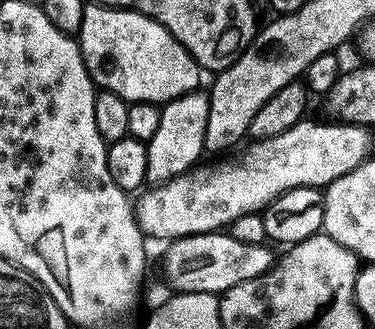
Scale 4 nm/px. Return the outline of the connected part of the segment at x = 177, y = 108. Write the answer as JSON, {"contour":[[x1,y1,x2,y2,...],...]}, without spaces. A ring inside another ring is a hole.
{"contour":[[205,90,188,92,169,101,161,108,159,130,147,141,147,168,145,179,156,186,188,172,198,163,205,149,205,131,209,117,209,93]]}

